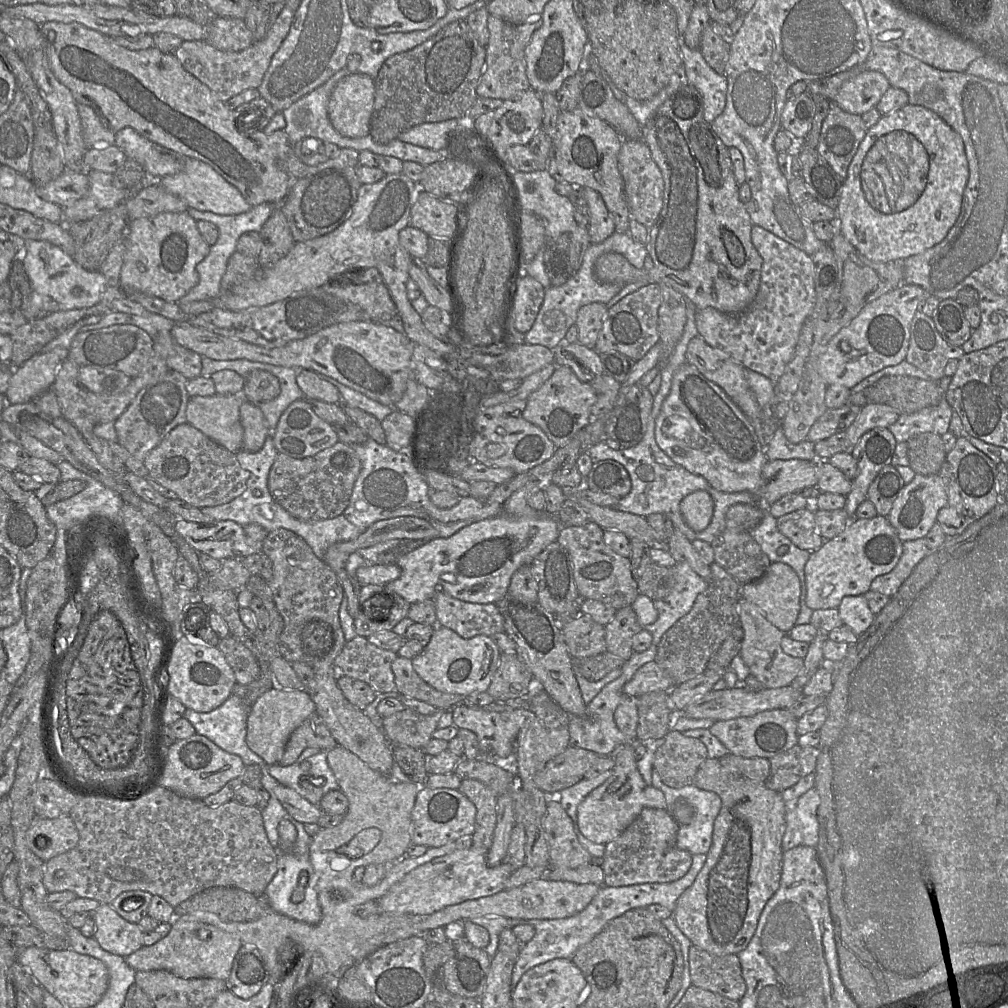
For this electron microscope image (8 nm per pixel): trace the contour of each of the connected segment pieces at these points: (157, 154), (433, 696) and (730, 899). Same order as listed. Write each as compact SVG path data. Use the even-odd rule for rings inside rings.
M132 128L115 133L115 145L124 152L126 159L138 162L151 180L183 170L189 157L164 148L140 135Z
M398 656L392 663L392 671L396 691L408 698L426 702L438 710L451 710L466 700L457 694L440 692L427 684L415 672L411 659Z
M707 758L704 761L693 784L702 790L716 793L721 799L721 809L714 821L712 845L706 861L693 884L679 897L673 918L694 946L716 956L738 954L747 947L765 904L780 885L786 802L781 793L768 788L765 782L755 782L728 772L718 758Z

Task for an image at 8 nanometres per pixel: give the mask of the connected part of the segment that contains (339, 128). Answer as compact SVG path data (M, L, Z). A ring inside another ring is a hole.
M349 73L334 88L328 101L328 117L336 131L347 138L370 134L375 100L375 80L363 73Z

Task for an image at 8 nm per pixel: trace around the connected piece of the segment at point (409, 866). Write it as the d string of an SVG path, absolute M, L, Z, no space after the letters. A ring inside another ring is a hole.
M340 745L327 751L327 761L339 789L349 801L349 809L339 825L322 828L311 838L309 860L318 876L317 893L322 911L321 920L317 924L299 921L274 911L265 903L265 913L256 920L219 924L219 928L238 936L244 945L255 945L259 949L273 983L289 974L297 966L294 966L294 958L306 951L319 953L327 970L340 979L349 967L357 964L356 954L365 942L400 928L404 920L414 916L382 913L361 918L354 913L354 908L368 901L378 900L406 874L434 858L473 846L472 837L463 837L441 847L428 848L422 856L407 857L406 851L412 844L412 810L420 785L395 781L390 776L374 771L358 756ZM369 828L377 828L381 833L380 841L373 850L358 858L349 858L338 853L340 847ZM384 863L394 864L390 865L390 870L376 885L366 887L355 881L353 874L358 867Z

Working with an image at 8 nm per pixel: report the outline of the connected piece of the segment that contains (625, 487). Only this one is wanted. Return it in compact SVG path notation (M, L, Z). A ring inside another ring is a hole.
M600 460L593 462L584 486L595 492L622 498L631 491L631 480L627 470L617 461Z

